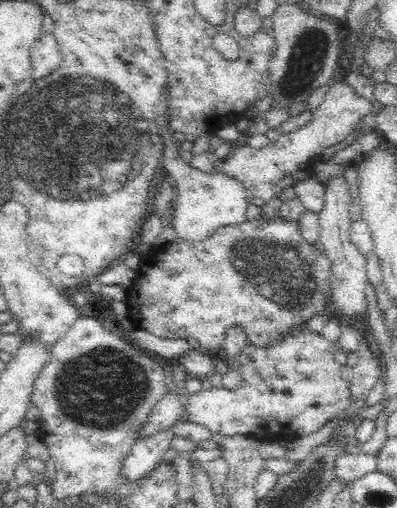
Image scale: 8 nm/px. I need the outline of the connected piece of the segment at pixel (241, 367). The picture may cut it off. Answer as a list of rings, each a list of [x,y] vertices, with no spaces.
[[[307,323],[290,329],[284,338],[273,342],[268,348],[265,346],[257,348],[248,343],[241,353],[229,362],[230,370],[238,372],[243,378],[238,389],[229,390],[224,386],[212,386],[208,390],[191,394],[185,402],[184,420],[204,425],[213,434],[221,433],[226,436],[245,434],[261,442],[309,436],[351,405],[350,383],[341,375],[334,352],[335,343],[325,338],[322,333],[308,329]]]

